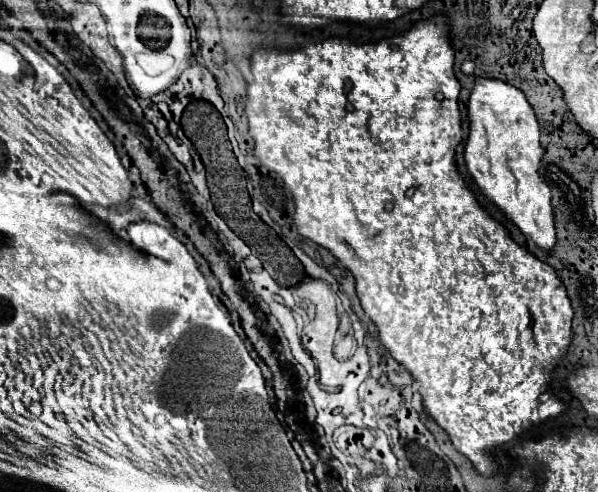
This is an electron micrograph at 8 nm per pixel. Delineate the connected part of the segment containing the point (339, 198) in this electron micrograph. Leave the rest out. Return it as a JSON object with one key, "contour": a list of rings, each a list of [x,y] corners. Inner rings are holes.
{"contour":[[[437,16],[431,22],[419,22],[409,32],[381,40],[377,44],[355,44],[349,40],[331,38],[321,44],[309,44],[295,52],[257,50],[251,58],[253,82],[247,88],[245,114],[249,118],[249,134],[255,140],[255,156],[267,170],[275,172],[283,187],[291,192],[295,200],[295,226],[299,234],[327,248],[353,274],[357,296],[365,314],[377,326],[381,344],[399,364],[403,364],[411,372],[429,416],[445,432],[449,432],[453,446],[473,462],[479,474],[493,476],[497,464],[493,462],[491,450],[495,446],[511,442],[531,424],[539,424],[541,420],[559,416],[565,410],[565,404],[559,398],[551,396],[549,400],[539,402],[539,396],[549,390],[551,370],[571,344],[573,308],[567,298],[565,286],[557,278],[555,270],[549,264],[537,260],[523,246],[519,246],[507,234],[503,224],[499,224],[481,208],[473,190],[465,186],[465,180],[457,170],[455,148],[463,140],[463,132],[457,106],[459,82],[453,72],[453,48],[449,44],[447,30],[449,28],[445,18]],[[387,202],[393,202],[391,212],[385,210]]]}

